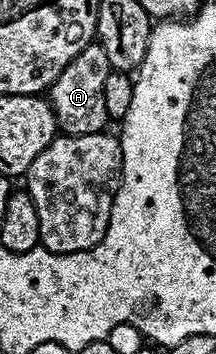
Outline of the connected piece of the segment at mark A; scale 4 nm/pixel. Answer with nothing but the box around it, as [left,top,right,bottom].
[48,42,112,136]

